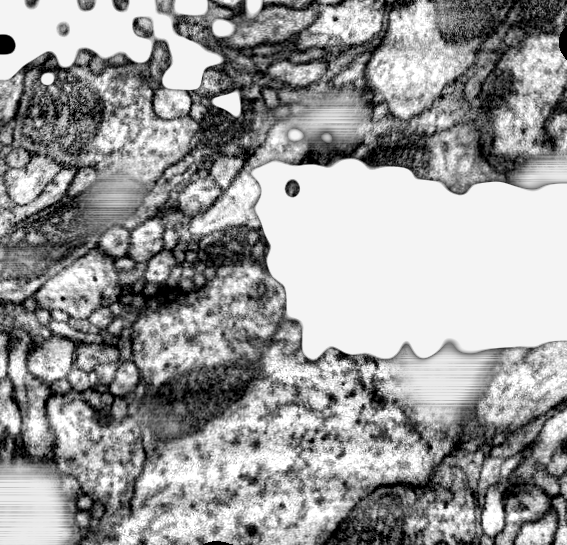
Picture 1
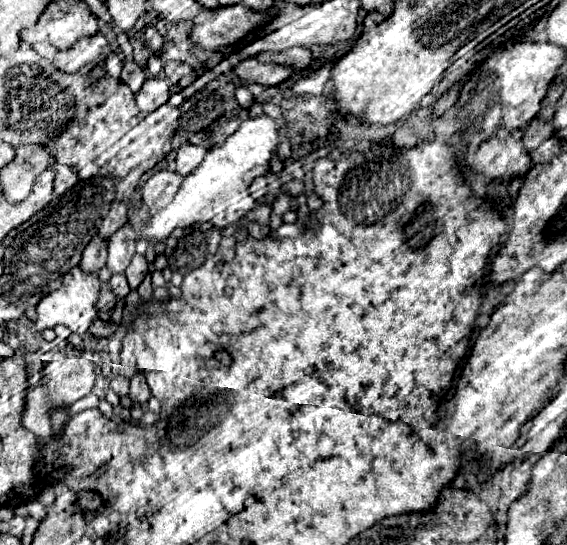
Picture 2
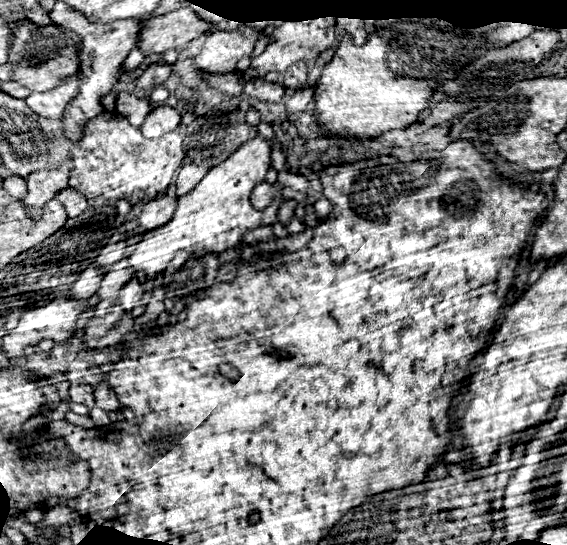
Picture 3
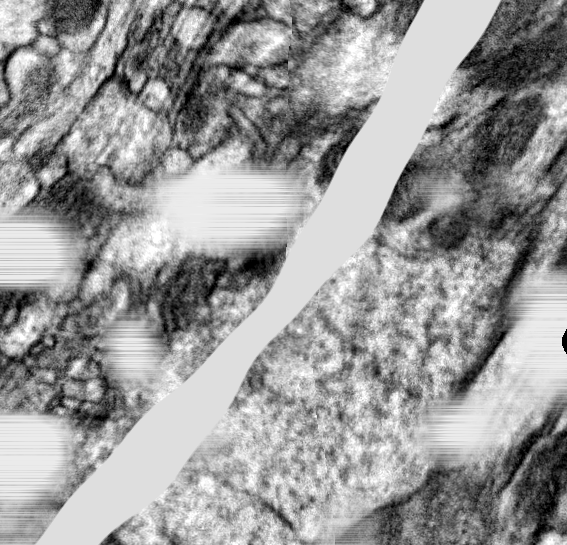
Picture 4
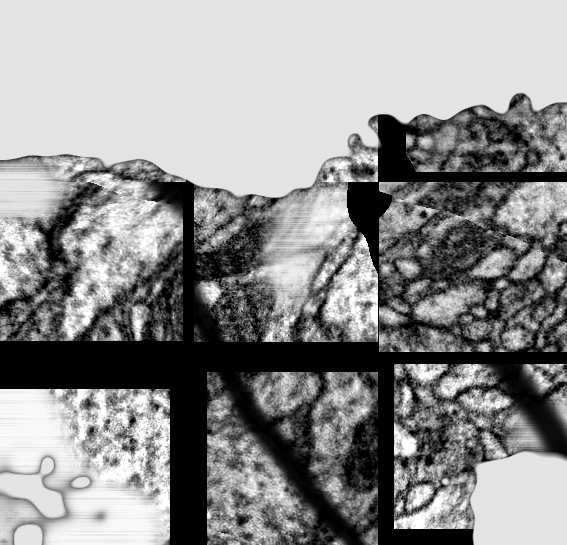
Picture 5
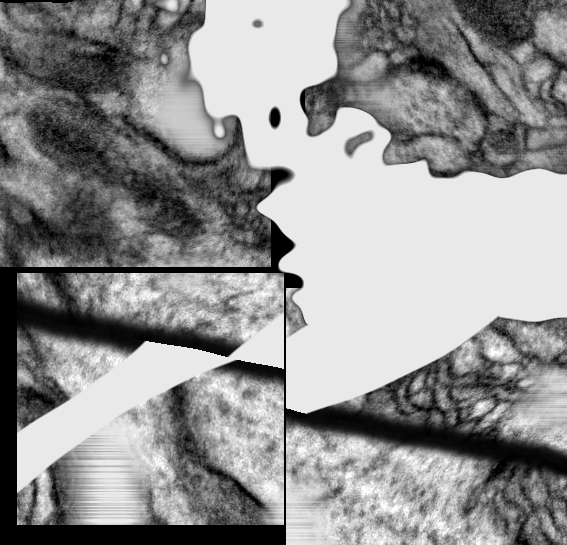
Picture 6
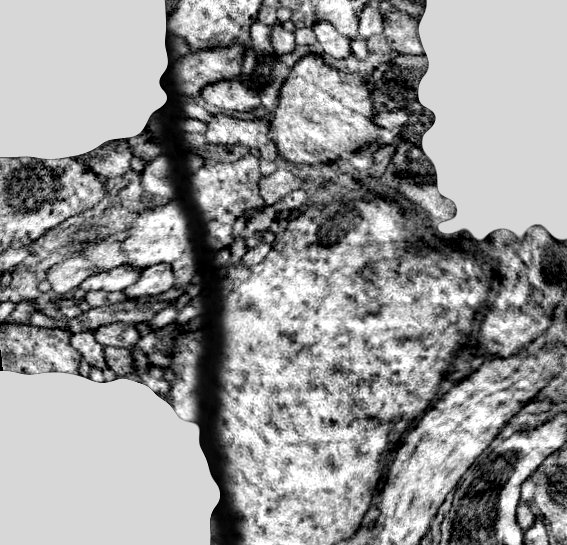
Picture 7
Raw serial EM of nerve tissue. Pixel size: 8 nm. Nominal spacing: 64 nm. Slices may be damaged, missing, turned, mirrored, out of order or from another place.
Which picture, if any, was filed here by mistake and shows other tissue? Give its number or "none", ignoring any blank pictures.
none

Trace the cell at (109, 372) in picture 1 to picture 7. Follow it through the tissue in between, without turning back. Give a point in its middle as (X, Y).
(90, 350)

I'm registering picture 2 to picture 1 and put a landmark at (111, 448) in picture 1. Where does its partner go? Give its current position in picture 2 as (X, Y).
(128, 458)

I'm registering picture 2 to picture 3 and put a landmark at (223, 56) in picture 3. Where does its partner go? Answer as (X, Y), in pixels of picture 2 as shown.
(205, 37)

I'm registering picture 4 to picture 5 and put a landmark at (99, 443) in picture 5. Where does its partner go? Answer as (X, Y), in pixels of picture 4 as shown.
(293, 453)

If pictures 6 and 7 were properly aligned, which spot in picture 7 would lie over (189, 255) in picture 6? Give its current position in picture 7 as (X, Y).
(319, 261)

